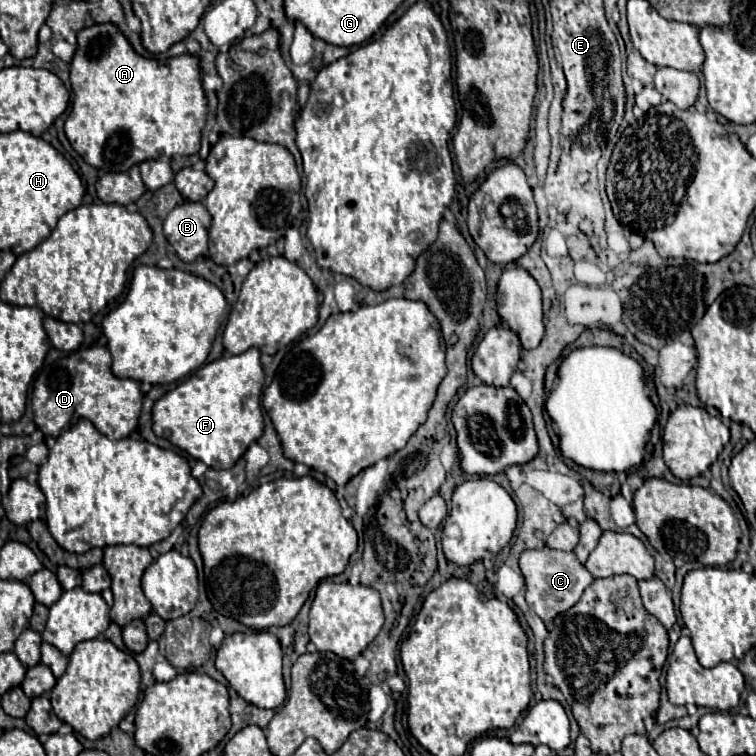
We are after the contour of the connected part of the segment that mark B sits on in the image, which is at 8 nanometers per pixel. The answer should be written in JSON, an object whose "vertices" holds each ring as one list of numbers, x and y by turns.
{"vertices":[[184,201,164,219,164,235,182,261,194,261,208,251,210,213,202,203]]}

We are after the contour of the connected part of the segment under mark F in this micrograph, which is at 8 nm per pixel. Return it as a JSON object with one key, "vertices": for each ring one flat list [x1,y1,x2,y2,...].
{"vertices":[[254,347,240,355,228,355,206,363,154,403,154,433,194,459,204,461,210,469,230,469,244,455,248,445,262,435,262,385,264,371,260,365,260,351]]}

